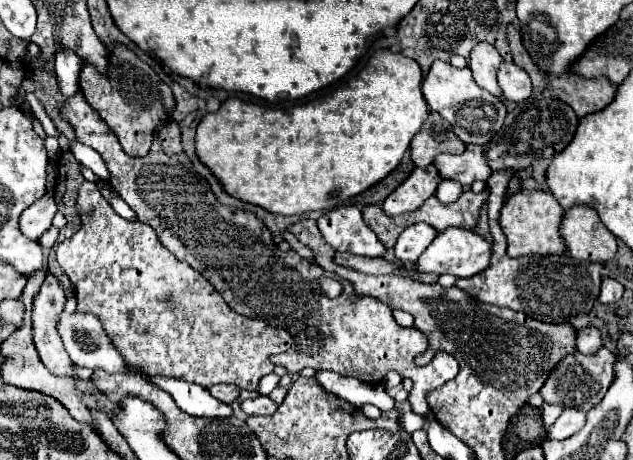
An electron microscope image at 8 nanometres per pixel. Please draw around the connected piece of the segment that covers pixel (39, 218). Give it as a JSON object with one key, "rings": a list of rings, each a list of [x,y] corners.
{"rings":[[[44,194],[36,204],[32,204],[30,208],[26,208],[18,220],[20,224],[20,232],[30,238],[30,240],[38,240],[52,224],[52,218],[56,214],[56,202],[50,194]]]}

